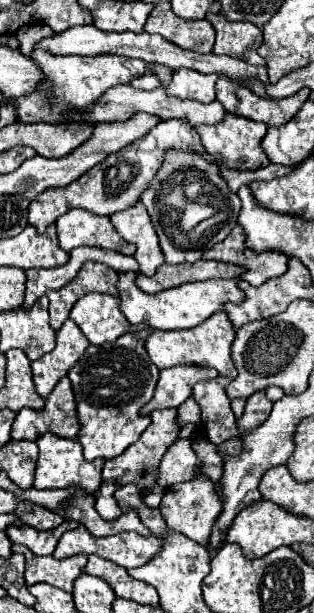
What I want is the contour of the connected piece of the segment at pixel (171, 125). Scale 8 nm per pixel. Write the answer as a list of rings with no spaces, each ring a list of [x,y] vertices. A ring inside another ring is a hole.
[[[162,120],[158,126],[154,126],[138,142],[132,142],[130,146],[110,154],[102,164],[96,164],[92,170],[84,172],[72,184],[68,184],[64,188],[48,188],[42,194],[38,194],[30,202],[28,222],[34,224],[38,228],[38,232],[42,234],[50,224],[54,224],[58,220],[58,216],[62,216],[64,212],[68,212],[72,208],[82,208],[82,210],[90,210],[94,214],[110,216],[114,212],[120,212],[120,210],[126,210],[126,208],[138,204],[142,192],[150,188],[150,180],[154,180],[154,176],[158,174],[158,168],[164,164],[164,156],[166,156],[168,150],[194,152],[194,154],[200,154],[202,158],[206,158],[210,164],[216,164],[220,168],[220,176],[228,182],[232,192],[238,192],[238,188],[242,184],[250,184],[250,182],[256,182],[256,180],[274,180],[274,178],[280,178],[280,176],[286,176],[292,170],[292,168],[278,166],[278,164],[268,164],[264,168],[236,172],[232,168],[226,168],[226,164],[222,164],[218,160],[218,156],[208,156],[208,152],[202,148],[198,132],[186,120],[180,120],[180,124],[178,124],[178,120]]]

